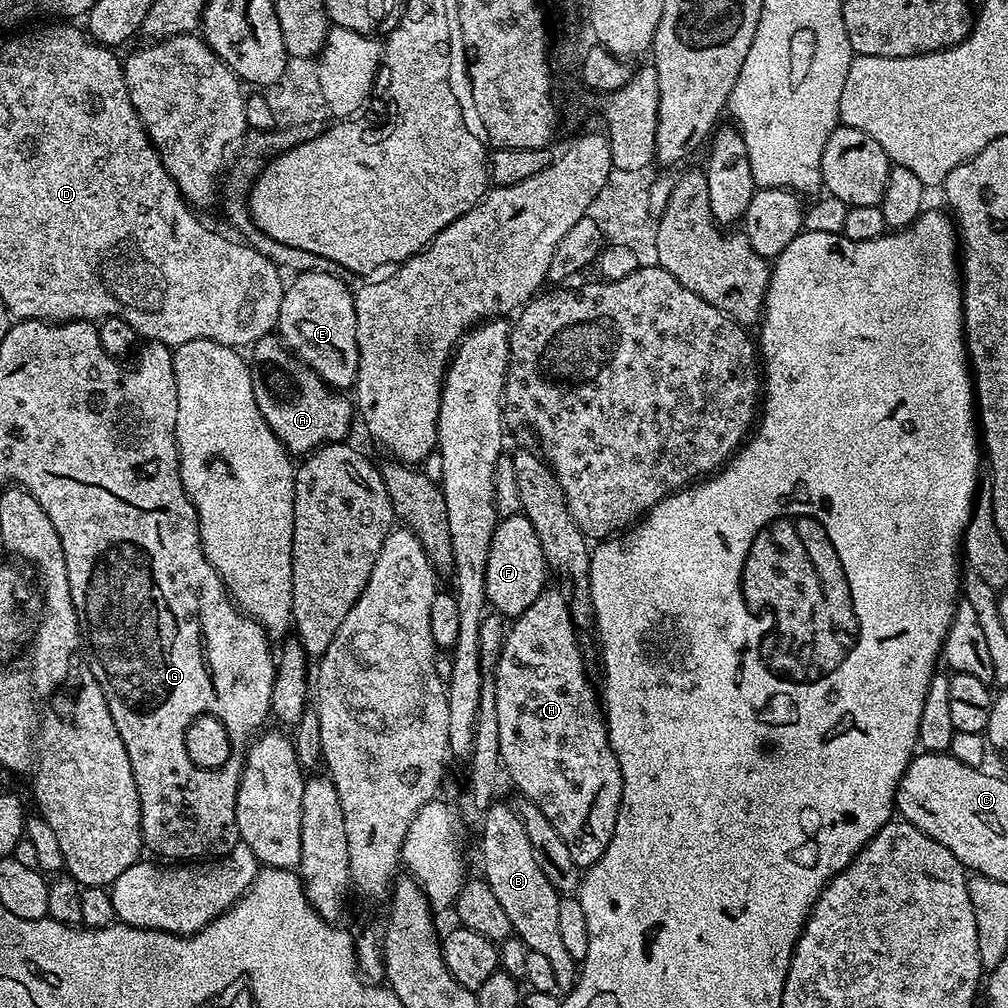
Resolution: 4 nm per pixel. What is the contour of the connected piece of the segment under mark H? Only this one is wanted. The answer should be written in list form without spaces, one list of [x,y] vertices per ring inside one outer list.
[[[545,590],[522,615],[515,617],[515,619],[511,621],[510,627],[507,629],[504,644],[501,646],[500,661],[497,664],[496,708],[498,712],[500,763],[503,771],[506,773],[506,776],[508,772],[509,778],[516,783],[516,788],[520,791],[519,795],[523,797],[523,799],[532,802],[534,806],[542,810],[542,814],[549,819],[550,825],[554,826],[559,837],[562,838],[562,842],[564,842],[567,849],[570,850],[570,855],[578,868],[580,870],[586,870],[594,862],[598,862],[598,858],[602,858],[606,846],[610,846],[610,838],[614,834],[614,822],[618,818],[624,783],[622,782],[620,763],[608,741],[608,725],[602,711],[601,701],[598,699],[597,689],[595,692],[595,690],[588,685],[588,672],[584,669],[584,656],[580,653],[580,640],[576,635],[578,635],[578,629],[576,623],[572,621],[569,597],[565,595],[565,593],[563,596],[560,592]]]

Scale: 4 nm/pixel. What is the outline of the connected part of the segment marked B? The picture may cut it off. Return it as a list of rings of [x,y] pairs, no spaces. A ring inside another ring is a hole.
[[[493,802],[488,811],[483,813],[482,820],[484,820],[484,833],[480,836],[480,856],[484,859],[483,879],[487,880],[490,890],[494,890],[494,898],[498,898],[502,910],[506,910],[506,918],[510,918],[513,933],[529,950],[538,954],[546,954],[546,958],[554,969],[554,982],[557,989],[564,994],[571,992],[576,985],[578,962],[570,958],[566,945],[562,943],[562,934],[558,931],[558,906],[562,899],[561,893],[556,892],[554,886],[546,880],[545,874],[534,859],[523,822],[519,820],[516,809],[511,803]]]

